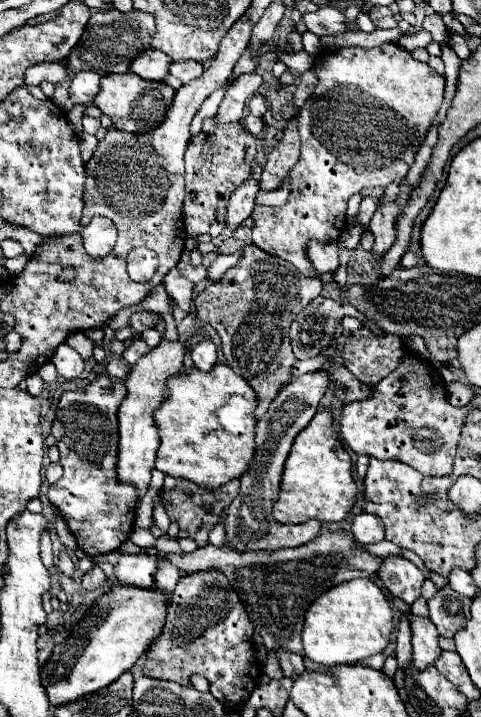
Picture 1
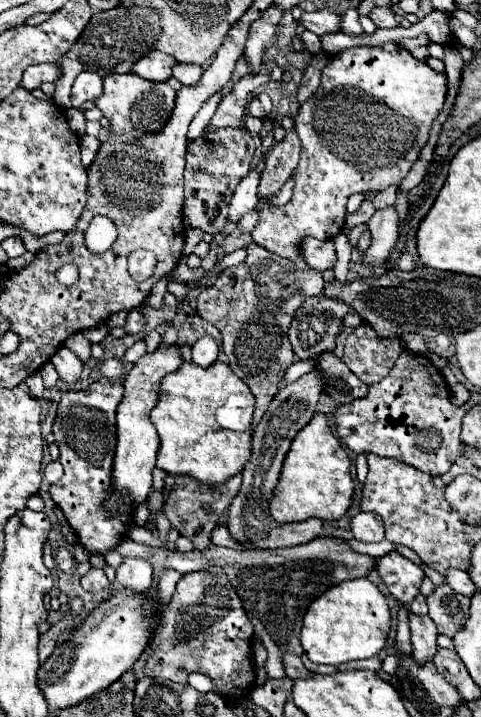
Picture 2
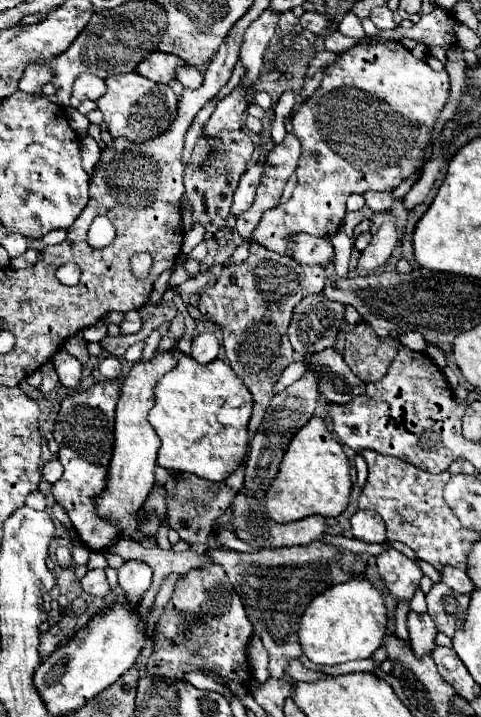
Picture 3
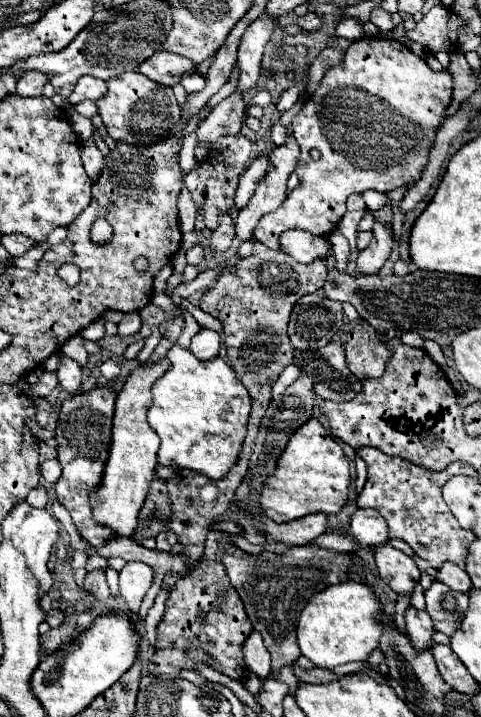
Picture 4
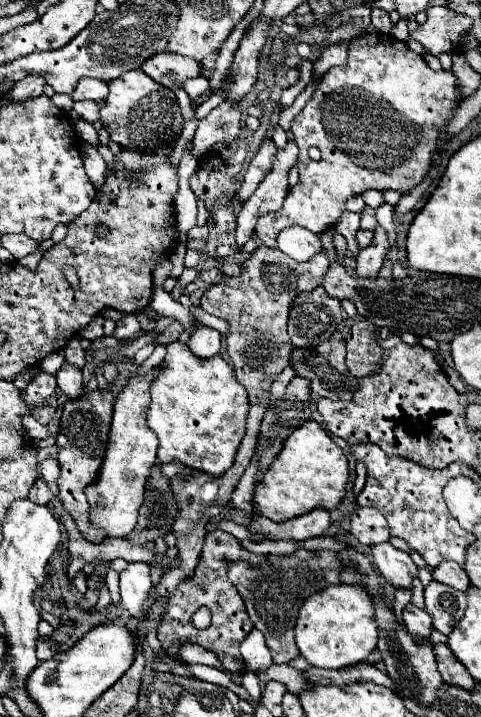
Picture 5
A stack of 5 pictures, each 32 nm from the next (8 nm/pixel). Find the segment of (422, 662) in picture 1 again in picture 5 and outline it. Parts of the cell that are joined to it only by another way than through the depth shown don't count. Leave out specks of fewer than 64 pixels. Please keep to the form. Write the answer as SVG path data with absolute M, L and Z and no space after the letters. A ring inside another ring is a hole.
M408 604L404 610L404 624L406 624L406 630L416 638L416 642L430 638L432 618L428 616L426 610L420 610L414 604Z

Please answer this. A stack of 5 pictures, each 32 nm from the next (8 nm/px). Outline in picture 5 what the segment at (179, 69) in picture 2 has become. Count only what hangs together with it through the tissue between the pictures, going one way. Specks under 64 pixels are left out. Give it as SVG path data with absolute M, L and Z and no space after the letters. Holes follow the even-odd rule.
M196 76L192 80L184 80L184 90L188 92L190 98L198 98L208 90L208 80L204 76Z

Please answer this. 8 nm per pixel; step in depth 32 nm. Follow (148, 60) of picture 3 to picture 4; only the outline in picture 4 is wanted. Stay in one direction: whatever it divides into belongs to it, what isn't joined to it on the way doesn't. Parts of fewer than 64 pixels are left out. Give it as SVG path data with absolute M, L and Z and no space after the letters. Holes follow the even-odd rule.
M156 52L148 60L144 60L144 64L140 64L138 70L158 84L172 86L172 84L180 82L180 76L184 72L196 70L196 64L192 64L188 58L176 56L172 52Z

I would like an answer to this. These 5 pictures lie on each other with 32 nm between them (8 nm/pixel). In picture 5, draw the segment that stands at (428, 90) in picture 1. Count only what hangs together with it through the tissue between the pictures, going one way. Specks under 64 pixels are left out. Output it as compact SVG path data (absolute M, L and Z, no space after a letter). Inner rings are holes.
M364 33L362 36L356 37L349 42L348 48L348 62L344 68L330 68L322 82L318 84L314 96L310 98L310 102L304 106L304 110L292 120L292 132L294 132L294 140L300 148L300 156L298 156L298 172L300 172L300 182L294 186L294 190L288 192L286 200L284 200L284 206L276 212L270 212L266 216L262 216L256 224L256 236L262 244L266 244L268 248L276 248L276 238L278 234L284 230L284 228L290 228L290 226L302 226L302 228L308 228L310 232L314 234L322 234L326 232L328 228L336 226L338 218L342 216L344 212L344 204L346 200L352 196L352 194L362 194L364 190L368 188L376 188L376 190L400 190L402 194L410 192L410 188L414 188L416 184L420 184L430 168L430 160L432 160L432 152L436 150L436 144L438 144L438 130L442 130L446 126L446 122L454 116L456 112L456 106L460 104L460 98L456 94L456 78L452 72L446 72L446 70L432 70L422 56L418 56L416 52L412 52L404 42L400 40L392 40L392 38L380 38L375 33ZM308 148L318 148L322 152L322 158L318 162L314 162L310 156L308 156Z

